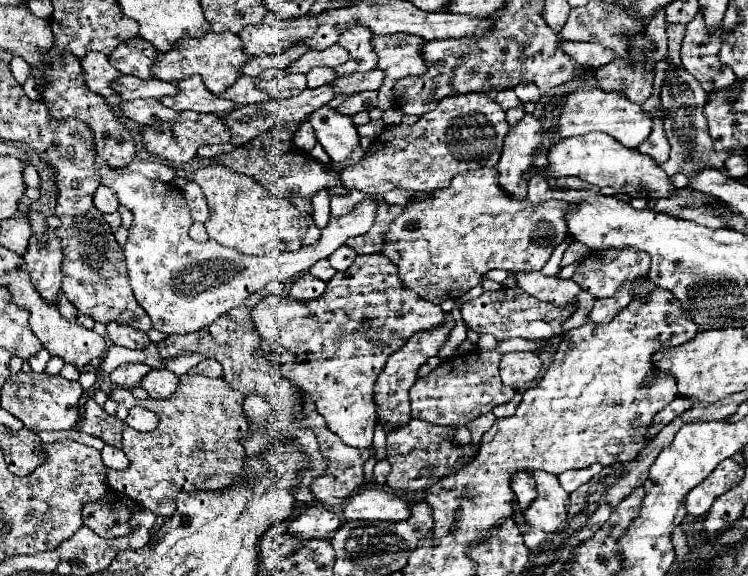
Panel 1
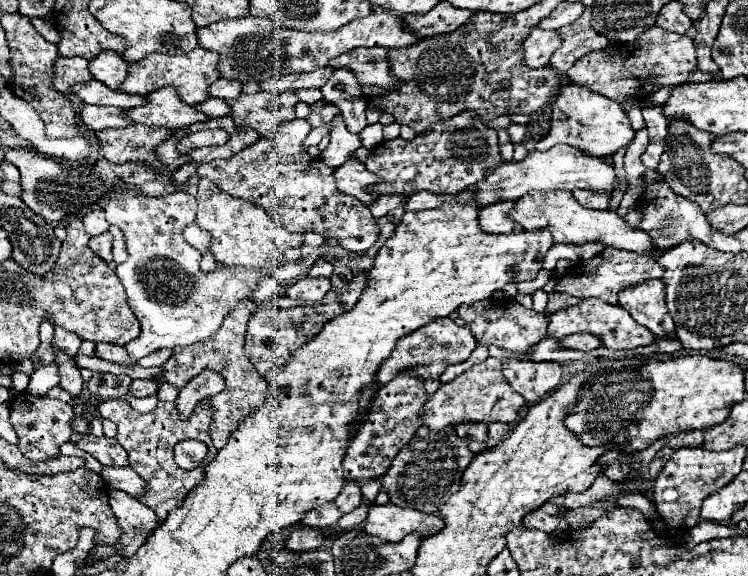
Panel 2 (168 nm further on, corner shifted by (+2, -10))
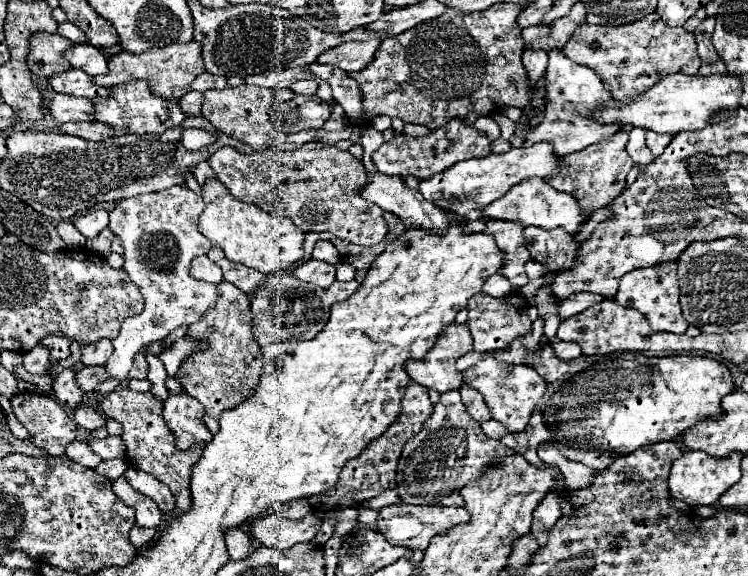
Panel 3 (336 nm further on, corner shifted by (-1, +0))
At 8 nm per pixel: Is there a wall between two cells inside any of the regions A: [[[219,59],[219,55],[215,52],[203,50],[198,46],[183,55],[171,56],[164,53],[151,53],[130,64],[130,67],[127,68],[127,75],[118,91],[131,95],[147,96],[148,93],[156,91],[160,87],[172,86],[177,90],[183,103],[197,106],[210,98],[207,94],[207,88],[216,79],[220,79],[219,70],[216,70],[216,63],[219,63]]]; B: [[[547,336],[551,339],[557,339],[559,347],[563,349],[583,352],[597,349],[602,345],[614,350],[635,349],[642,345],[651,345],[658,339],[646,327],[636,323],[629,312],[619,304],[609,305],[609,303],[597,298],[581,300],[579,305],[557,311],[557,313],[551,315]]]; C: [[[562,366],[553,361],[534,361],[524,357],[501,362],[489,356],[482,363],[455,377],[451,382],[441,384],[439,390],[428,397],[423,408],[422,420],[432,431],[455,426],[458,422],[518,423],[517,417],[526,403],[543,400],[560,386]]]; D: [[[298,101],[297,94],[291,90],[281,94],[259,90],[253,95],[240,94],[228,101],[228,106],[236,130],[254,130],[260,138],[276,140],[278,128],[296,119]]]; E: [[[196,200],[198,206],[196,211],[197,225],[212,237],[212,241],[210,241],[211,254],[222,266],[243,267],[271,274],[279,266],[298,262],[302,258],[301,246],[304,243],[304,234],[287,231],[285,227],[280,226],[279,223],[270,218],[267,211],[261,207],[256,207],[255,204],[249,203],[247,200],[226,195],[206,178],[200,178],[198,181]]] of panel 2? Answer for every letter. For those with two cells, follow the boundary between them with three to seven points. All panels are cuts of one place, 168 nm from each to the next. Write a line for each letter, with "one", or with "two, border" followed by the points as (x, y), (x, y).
A: one
B: two, border (558, 340), (573, 333), (590, 333), (597, 337), (602, 344)
C: two, border (502, 362), (502, 374), (526, 402)
D: one
E: one

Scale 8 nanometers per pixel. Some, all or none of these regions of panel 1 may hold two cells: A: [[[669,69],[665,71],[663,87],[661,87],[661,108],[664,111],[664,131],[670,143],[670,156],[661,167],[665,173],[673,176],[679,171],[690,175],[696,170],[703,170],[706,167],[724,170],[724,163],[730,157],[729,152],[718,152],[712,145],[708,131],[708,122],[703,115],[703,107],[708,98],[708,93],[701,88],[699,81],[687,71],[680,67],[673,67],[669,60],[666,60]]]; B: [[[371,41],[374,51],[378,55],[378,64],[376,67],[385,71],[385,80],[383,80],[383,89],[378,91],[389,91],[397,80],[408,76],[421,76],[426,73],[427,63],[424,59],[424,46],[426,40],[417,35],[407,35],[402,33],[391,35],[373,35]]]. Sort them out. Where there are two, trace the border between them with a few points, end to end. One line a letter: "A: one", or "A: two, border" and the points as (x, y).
A: one
B: one

